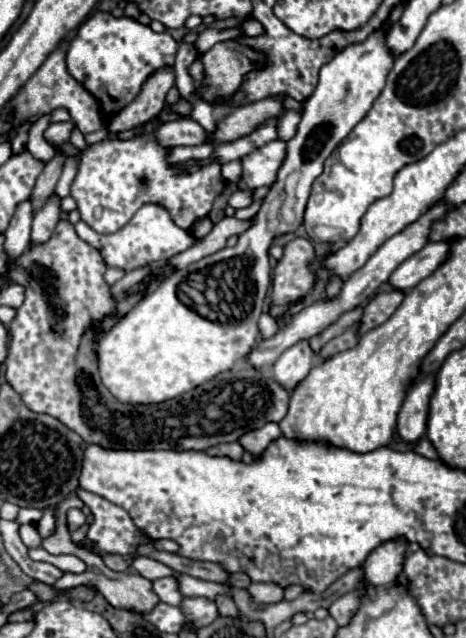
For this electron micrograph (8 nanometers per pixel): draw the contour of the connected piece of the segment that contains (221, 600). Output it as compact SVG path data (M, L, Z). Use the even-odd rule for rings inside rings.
M226 594L216 596L216 606L218 606L220 616L238 616L238 608L236 608L234 600L230 596L226 596Z

